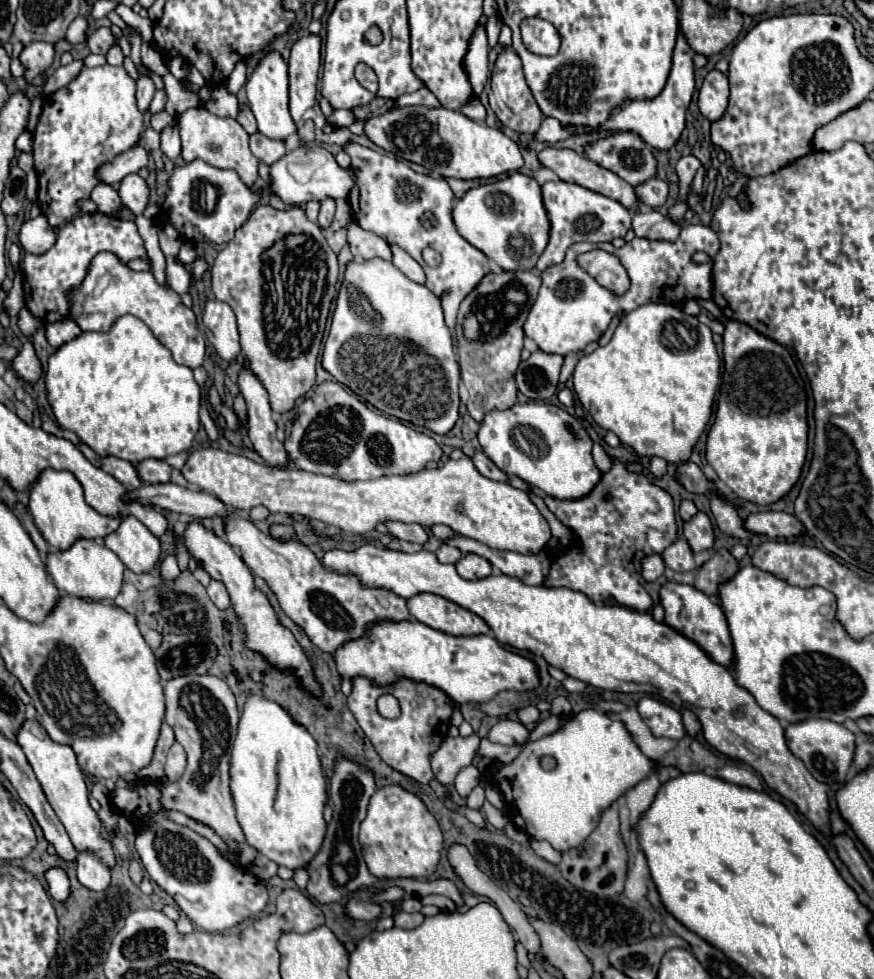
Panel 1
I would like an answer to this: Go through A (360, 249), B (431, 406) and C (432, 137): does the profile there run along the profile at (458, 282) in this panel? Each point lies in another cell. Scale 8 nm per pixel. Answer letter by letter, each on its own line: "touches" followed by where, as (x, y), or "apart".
A: touches (372, 231)
B: touches (441, 306)
C: touches (437, 175)

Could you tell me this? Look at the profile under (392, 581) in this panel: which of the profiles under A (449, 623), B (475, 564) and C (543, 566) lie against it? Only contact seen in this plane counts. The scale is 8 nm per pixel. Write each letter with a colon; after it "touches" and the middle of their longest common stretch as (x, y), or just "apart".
A: touches (453, 603)
B: touches (471, 579)
C: touches (518, 579)

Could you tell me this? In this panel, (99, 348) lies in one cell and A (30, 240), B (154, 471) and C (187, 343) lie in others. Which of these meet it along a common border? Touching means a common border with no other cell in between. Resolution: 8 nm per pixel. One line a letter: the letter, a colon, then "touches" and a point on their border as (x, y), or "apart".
A: apart
B: touches (148, 459)
C: touches (151, 333)

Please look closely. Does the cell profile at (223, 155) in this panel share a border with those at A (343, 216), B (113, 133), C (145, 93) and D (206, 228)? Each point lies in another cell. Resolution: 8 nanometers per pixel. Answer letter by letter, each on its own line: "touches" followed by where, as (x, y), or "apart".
A: apart
B: apart
C: apart
D: touches (223, 168)

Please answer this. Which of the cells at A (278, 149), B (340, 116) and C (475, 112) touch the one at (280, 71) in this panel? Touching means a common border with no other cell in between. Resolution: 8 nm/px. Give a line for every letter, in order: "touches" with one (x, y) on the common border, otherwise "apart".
A: touches (270, 137)
B: apart
C: apart

